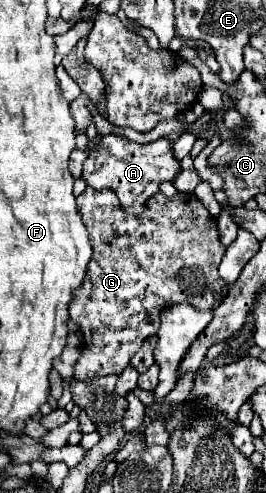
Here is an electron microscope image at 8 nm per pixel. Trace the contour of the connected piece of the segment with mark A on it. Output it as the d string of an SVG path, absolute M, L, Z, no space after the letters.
M105 135L99 139L99 143L89 151L89 157L83 165L81 177L85 183L93 189L109 187L117 193L123 209L127 213L143 213L145 201L159 191L159 183L173 181L173 177L179 173L181 165L173 157L171 143L167 139L157 139L155 143L139 144L119 137L119 135Z

